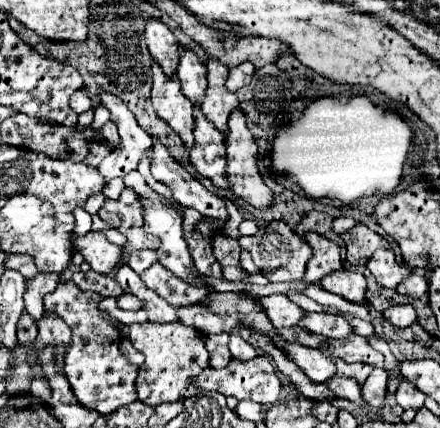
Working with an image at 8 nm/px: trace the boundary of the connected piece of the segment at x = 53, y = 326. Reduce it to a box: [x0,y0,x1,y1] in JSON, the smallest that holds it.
[35,315,71,363]

